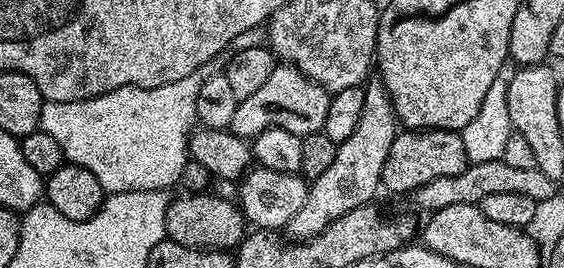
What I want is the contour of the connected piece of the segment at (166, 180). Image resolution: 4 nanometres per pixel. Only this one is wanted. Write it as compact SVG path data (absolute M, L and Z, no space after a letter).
M206 63L200 69L196 69L196 73L192 73L188 77L180 77L180 81L172 81L168 85L160 85L159 87L121 87L115 91L109 91L103 95L97 95L91 99L81 99L80 101L68 101L67 103L47 103L43 102L40 109L39 128L44 133L49 133L51 137L60 145L63 160L67 163L75 163L84 169L88 169L88 173L92 173L92 177L96 177L96 181L100 181L103 192L115 195L116 193L128 193L129 191L166 191L170 186L177 184L182 177L184 165L188 162L188 152L190 150L190 137L196 127L196 101L200 94L201 86L216 74L214 63Z

